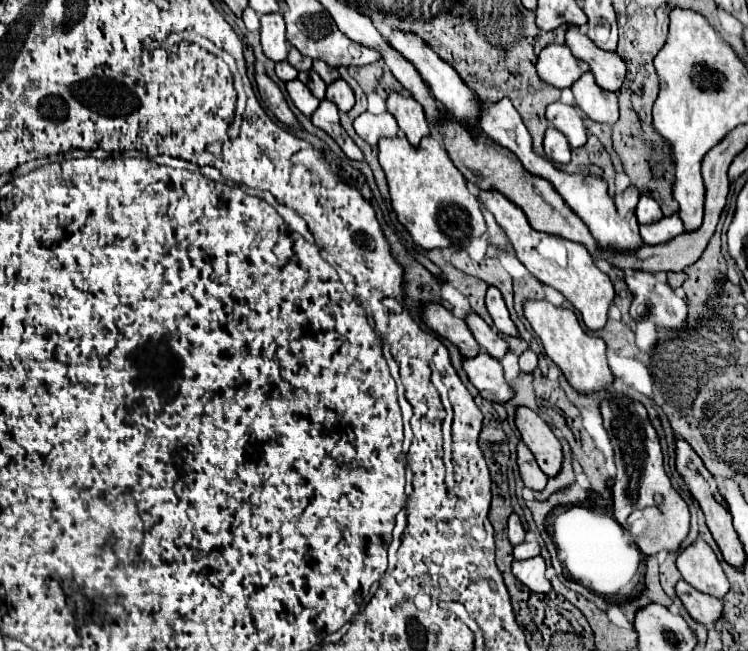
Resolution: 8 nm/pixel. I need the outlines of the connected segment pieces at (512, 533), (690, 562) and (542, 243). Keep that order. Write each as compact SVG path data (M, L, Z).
M511 513L511 517L509 517L509 541L513 543L513 545L519 545L519 543L523 543L525 541L525 529L523 529L523 525L521 525L521 521L519 521L519 515L515 515L515 513Z
M703 539L693 541L677 555L677 569L683 579L701 593L723 597L729 591L729 581L719 559Z
M481 191L479 197L481 197L481 203L495 215L497 223L509 235L513 251L517 259L527 267L527 271L535 275L541 283L563 293L565 299L583 315L587 329L591 331L601 329L607 321L607 309L613 303L615 291L613 291L611 279L603 271L597 269L589 251L579 243L573 243L573 241L567 241L555 235L545 235L545 233L531 229L531 225L525 219L525 213L517 205L511 205L511 201L507 201L505 197L499 197L497 193Z

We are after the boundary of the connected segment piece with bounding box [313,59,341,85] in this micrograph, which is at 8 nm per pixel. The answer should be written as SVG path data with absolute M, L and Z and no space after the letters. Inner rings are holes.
M315 59L313 61L313 71L317 71L319 75L321 75L321 79L329 85L329 83L333 83L333 81L337 81L341 75L339 75L339 71L335 69L335 67L331 67L331 65L327 65L325 61L321 61L321 59Z

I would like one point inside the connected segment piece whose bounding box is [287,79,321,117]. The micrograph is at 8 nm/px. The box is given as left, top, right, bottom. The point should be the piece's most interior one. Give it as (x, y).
(306, 103)

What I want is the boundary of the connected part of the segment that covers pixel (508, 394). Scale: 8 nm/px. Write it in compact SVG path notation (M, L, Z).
M481 353L471 361L463 361L463 367L469 375L469 381L475 385L483 399L505 405L515 395L511 385L505 381L501 363L495 361L493 357Z

